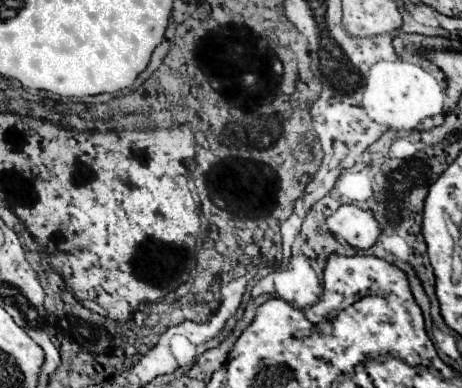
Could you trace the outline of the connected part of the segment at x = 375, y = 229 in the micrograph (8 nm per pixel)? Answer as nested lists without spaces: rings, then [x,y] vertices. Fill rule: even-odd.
[[[340,205],[326,219],[326,225],[338,241],[346,241],[356,249],[372,247],[382,233],[376,215],[370,209],[360,209],[356,205]]]

